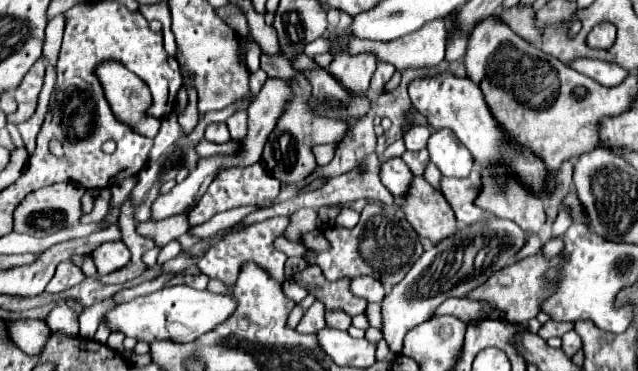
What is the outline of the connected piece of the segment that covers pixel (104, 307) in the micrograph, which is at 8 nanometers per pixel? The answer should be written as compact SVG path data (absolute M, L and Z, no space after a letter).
M107 300L97 302L97 304L93 304L91 308L87 308L87 310L79 316L79 324L81 324L81 334L79 334L79 336L91 340L91 338L95 336L97 328L99 328L101 320L103 320L105 314L109 312L109 308L111 308L111 304L107 304Z

